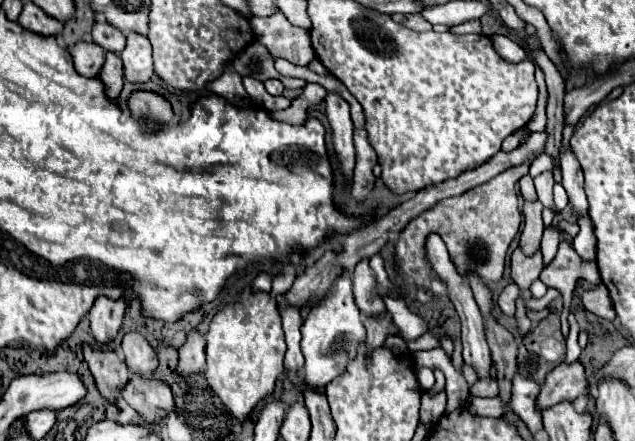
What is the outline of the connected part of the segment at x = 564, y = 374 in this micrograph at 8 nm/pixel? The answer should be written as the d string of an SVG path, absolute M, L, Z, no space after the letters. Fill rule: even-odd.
M560 364L554 368L554 372L550 372L550 376L546 376L546 382L542 384L542 390L536 398L536 410L542 412L564 400L572 402L580 394L588 394L588 380L584 376L582 364Z

